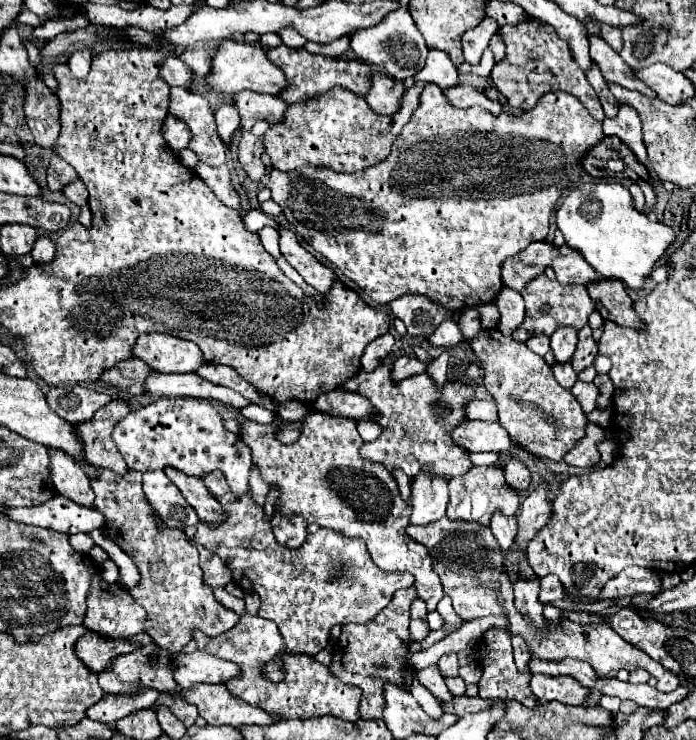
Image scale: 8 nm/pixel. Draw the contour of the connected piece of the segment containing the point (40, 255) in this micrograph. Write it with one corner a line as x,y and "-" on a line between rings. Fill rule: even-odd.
37,236
31,256
37,264
49,264
55,256
55,242
49,236

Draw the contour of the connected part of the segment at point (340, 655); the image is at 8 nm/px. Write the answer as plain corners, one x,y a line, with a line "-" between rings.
415,588
397,590
393,600
375,616
369,624
345,624
343,632
337,640
337,650
331,662
331,668
339,680
345,684
355,684
363,690
363,698
359,704
359,714
365,720
379,720
383,714
383,684
395,682
403,684
401,670
411,668
405,656
409,648
409,606
417,598

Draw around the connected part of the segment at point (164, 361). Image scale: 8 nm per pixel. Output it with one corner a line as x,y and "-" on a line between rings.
159,332
139,336
137,344
133,346
133,354
137,358
145,360
145,364
153,372
177,372
177,374
183,374
183,372
195,372
203,364
203,354
201,354
197,344
181,340
181,338
165,336
165,334
159,334

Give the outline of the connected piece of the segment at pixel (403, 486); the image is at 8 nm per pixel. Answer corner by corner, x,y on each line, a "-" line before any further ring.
395,472
393,474
395,476
395,480
397,480
397,484
399,484
399,492
401,492
401,496
405,498
405,502
411,506
411,502
409,502
409,492
411,492
411,480
409,480
409,476
405,476
403,472

